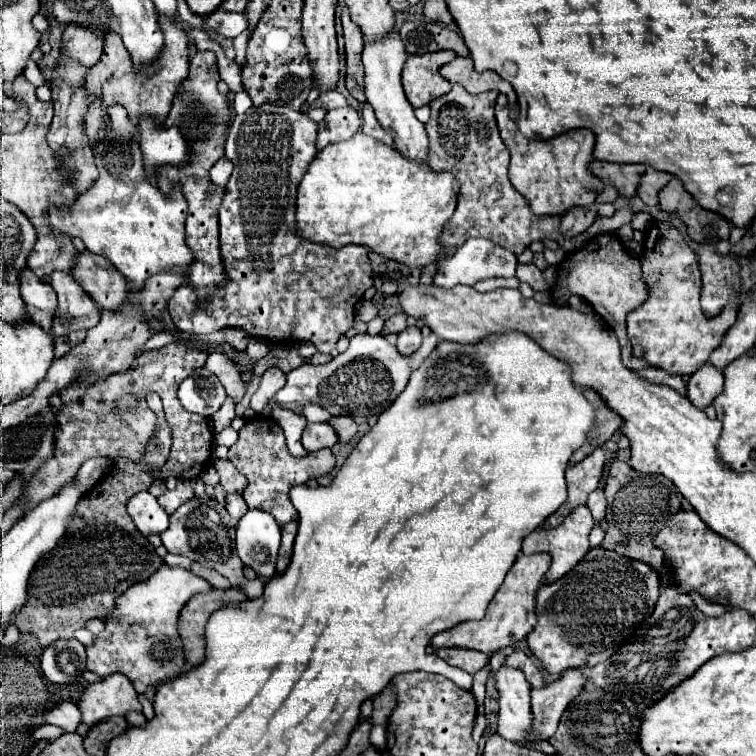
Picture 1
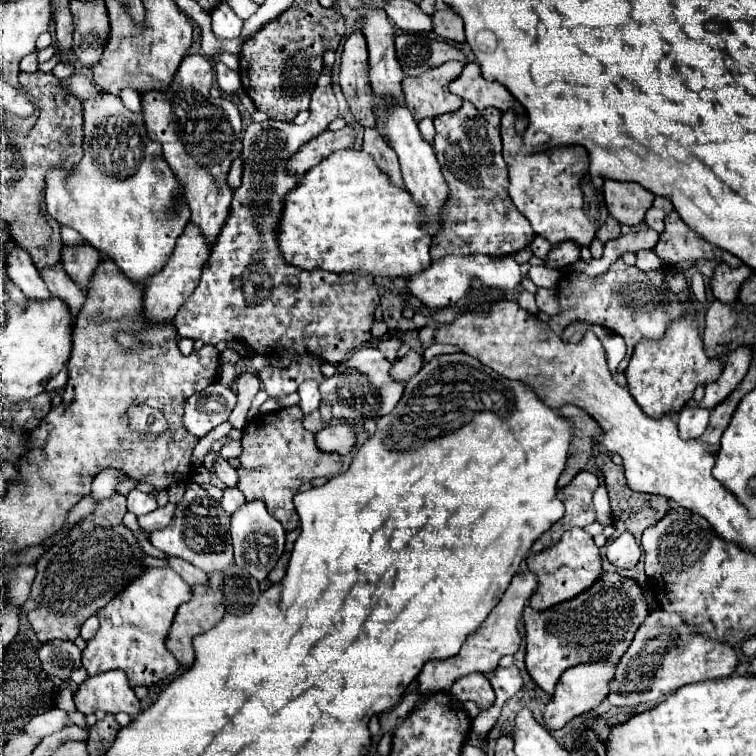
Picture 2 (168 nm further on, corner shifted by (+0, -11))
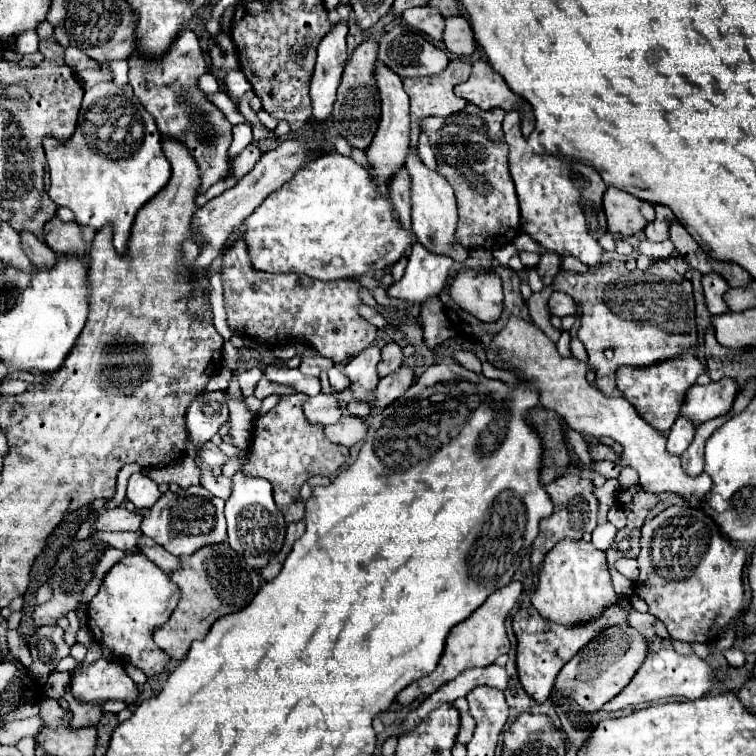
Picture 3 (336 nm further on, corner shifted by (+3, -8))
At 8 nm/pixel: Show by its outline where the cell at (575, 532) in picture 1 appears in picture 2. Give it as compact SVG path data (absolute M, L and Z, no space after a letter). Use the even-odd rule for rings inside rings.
M573 527L565 531L557 545L547 547L537 555L529 555L527 565L529 565L529 571L533 571L539 579L537 591L531 595L531 601L529 601L529 605L535 611L545 611L545 607L553 607L557 603L563 603L565 599L577 597L581 591L587 591L603 573L601 553L593 543L593 537L581 527Z

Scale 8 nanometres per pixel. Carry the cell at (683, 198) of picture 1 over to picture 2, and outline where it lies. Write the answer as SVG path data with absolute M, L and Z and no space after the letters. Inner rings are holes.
M671 211L669 217L665 219L665 231L661 233L661 241L655 247L655 253L667 263L667 265L675 265L679 261L697 261L697 259L711 259L717 263L727 263L729 267L739 267L741 261L707 243L705 239L701 239L695 231L691 231L681 217L677 215L677 211Z

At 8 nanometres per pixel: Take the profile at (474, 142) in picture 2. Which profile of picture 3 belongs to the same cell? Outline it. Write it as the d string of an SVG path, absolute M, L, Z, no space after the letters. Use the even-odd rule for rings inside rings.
M466 104L464 110L454 112L450 116L438 116L438 118L426 118L422 122L422 130L428 134L430 144L436 154L436 172L444 176L454 192L458 202L458 228L456 228L456 244L464 248L484 248L484 250L498 250L510 242L520 232L520 208L516 200L514 182L508 172L508 148L502 136L502 118L504 110L492 108L482 110L474 104Z

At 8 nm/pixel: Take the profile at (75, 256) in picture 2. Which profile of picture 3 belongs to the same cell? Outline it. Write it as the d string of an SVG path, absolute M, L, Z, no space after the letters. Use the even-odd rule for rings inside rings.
M58 218L50 220L46 224L44 232L46 244L58 254L58 256L84 256L86 254L86 240L82 234L82 228L74 222L60 222Z

